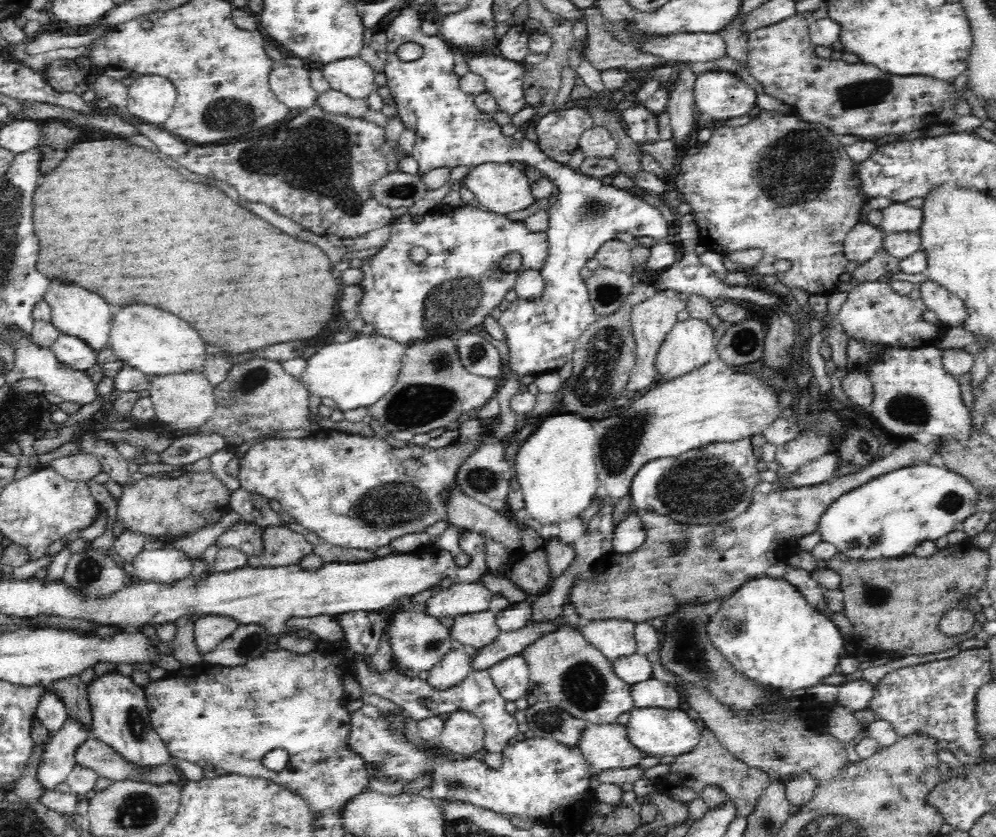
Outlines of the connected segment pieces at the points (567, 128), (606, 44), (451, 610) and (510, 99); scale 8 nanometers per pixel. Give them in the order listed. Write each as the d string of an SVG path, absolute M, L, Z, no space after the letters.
M567 105L563 109L551 111L546 116L538 118L538 122L535 124L537 145L548 155L548 158L566 165L571 159L573 151L578 148L580 135L593 126L594 121L586 110Z
M597 6L585 8L583 11L585 22L589 26L585 58L599 72L618 68L634 73L669 65L669 62L664 59L615 42L604 29L605 18L603 12Z
M454 582L448 590L437 589L427 600L425 613L434 618L457 617L488 609L493 595L481 582Z
M474 54L470 58L464 55L464 59L471 72L484 78L485 91L496 100L498 111L512 117L528 105L523 90L526 71L522 63L490 54Z

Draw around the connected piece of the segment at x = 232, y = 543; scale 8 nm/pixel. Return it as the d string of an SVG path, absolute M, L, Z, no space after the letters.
M240 520L230 526L226 532L220 534L214 544L218 546L219 550L236 548L247 556L258 555L263 550L262 532L261 527Z

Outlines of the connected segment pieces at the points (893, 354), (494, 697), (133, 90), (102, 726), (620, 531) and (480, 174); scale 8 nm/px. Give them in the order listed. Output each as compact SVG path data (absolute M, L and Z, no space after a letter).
M882 345L882 350L870 358L870 362L859 363L852 371L866 374L874 389L874 398L868 408L874 417L890 434L910 438L916 432L930 432L934 436L953 436L958 442L970 440L970 410L962 400L958 379L942 364L943 351L931 347L894 347Z
M363 660L351 663L351 666L355 666L352 669L354 670L353 675L364 693L377 694L392 701L414 720L419 721L422 718L428 718L428 716L451 714L460 710L476 715L484 725L486 734L484 747L489 752L502 753L518 733L519 724L516 718L506 711L506 701L494 684L489 669L472 671L461 683L442 690L440 687L430 686L427 680L422 680L419 677L407 677L396 668L378 674L370 671L370 667Z
M140 75L130 84L124 112L137 122L160 128L172 115L176 100L176 89L168 78Z
M115 670L104 676L96 675L94 680L87 684L87 693L91 706L92 736L109 744L118 754L130 762L136 762L138 766L168 763L171 754L166 743L151 725L144 687L138 686L132 677L126 677Z
M629 512L623 521L615 526L613 552L617 554L634 554L646 542L646 530L638 513Z
M486 163L471 167L461 184L474 193L475 202L479 202L479 205L486 206L490 212L499 215L526 210L537 200L532 194L532 184L525 172L518 170L511 163Z

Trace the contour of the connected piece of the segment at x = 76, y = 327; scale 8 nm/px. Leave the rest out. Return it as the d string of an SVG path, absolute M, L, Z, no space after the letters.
M47 278L42 300L51 309L50 322L60 330L61 334L84 338L96 352L107 346L107 331L110 330L110 304L104 298L100 298L98 294L88 292L86 288L72 284L72 282L50 280L50 284L48 284Z

